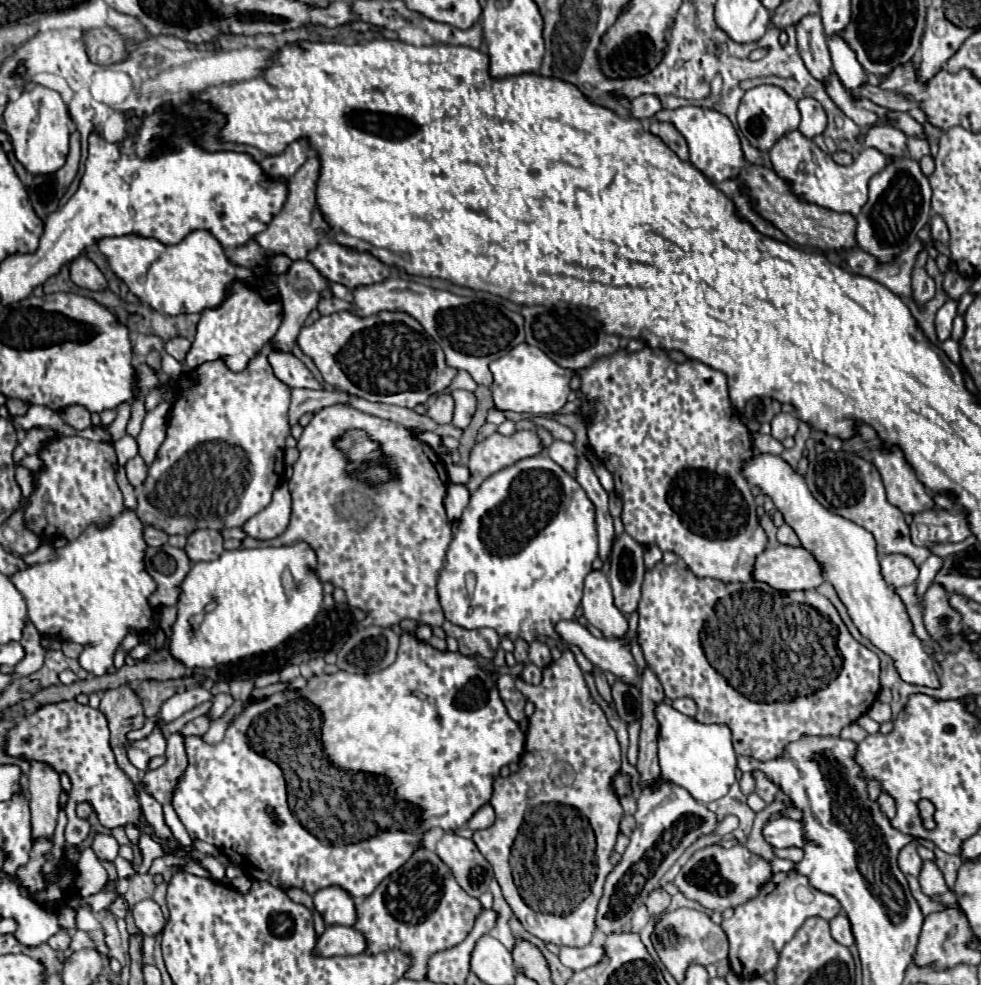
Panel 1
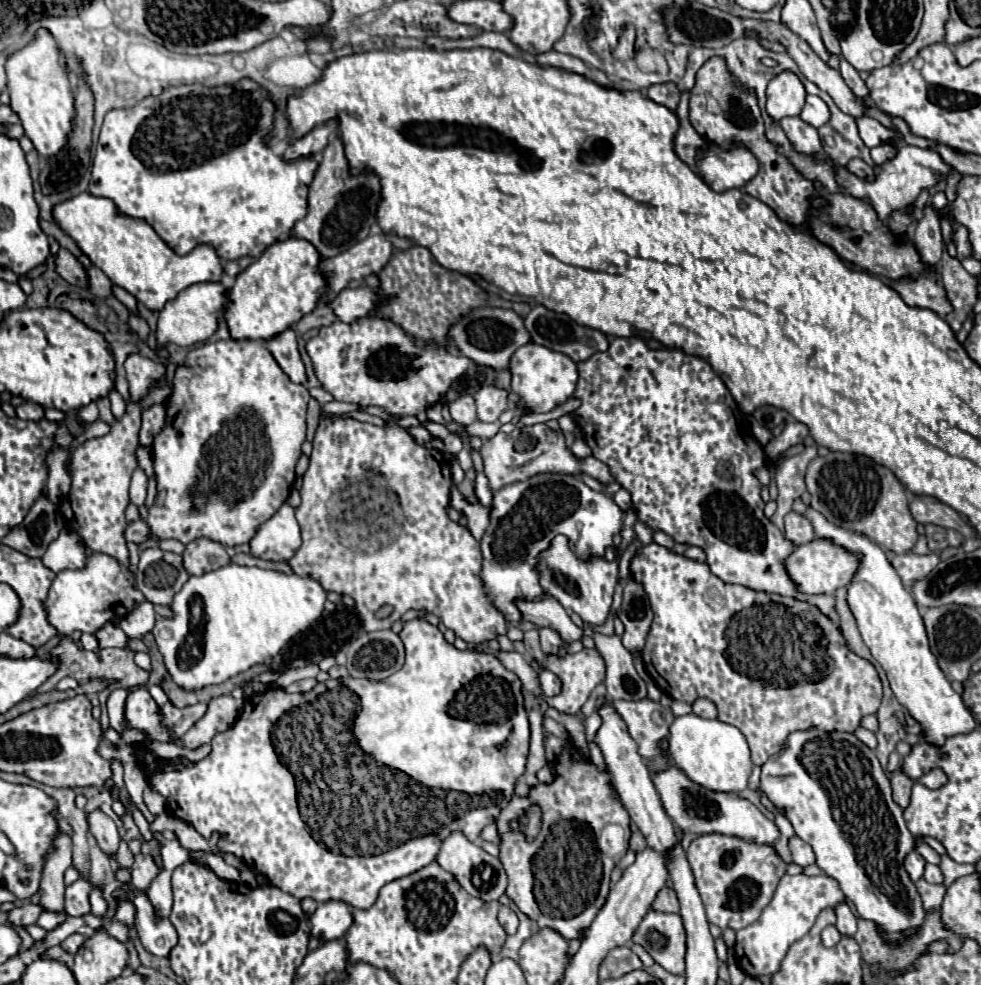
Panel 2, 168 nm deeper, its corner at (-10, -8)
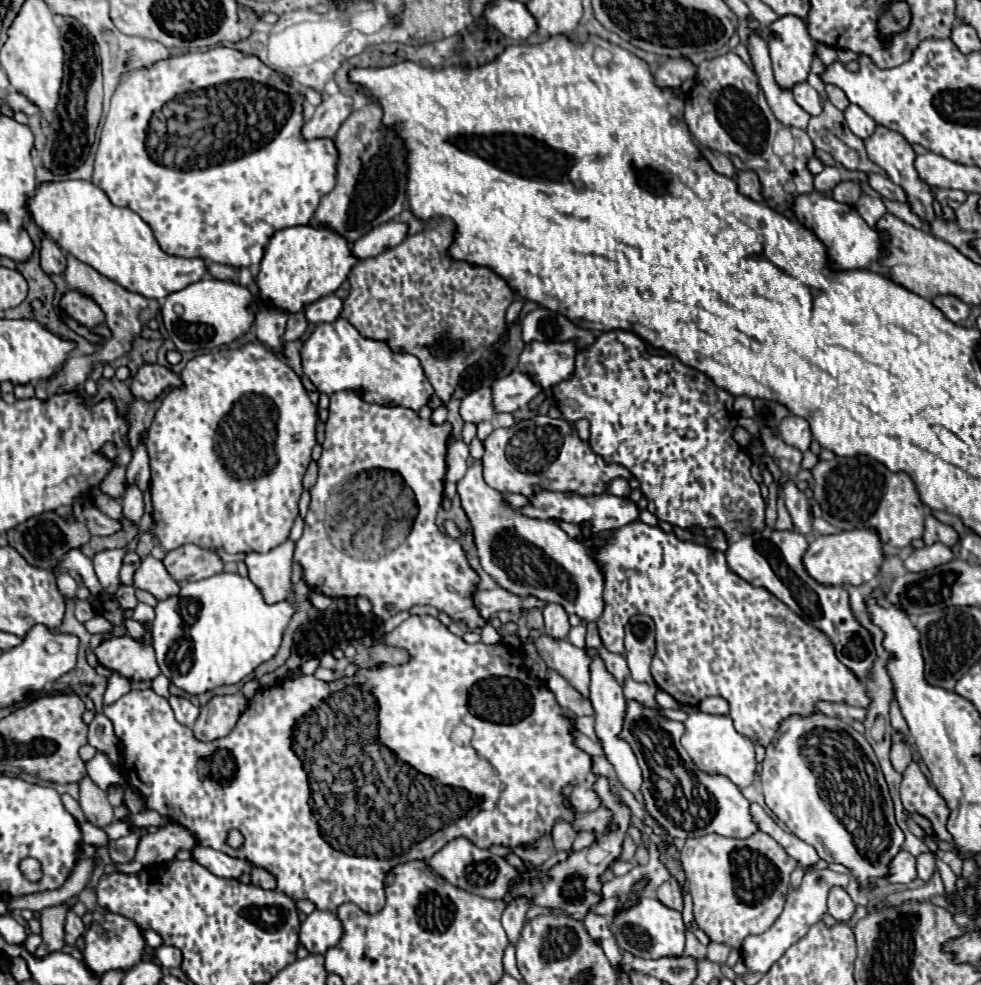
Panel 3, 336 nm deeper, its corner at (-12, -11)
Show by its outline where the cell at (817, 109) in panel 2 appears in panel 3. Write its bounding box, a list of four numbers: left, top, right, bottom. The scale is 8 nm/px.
[793,82,821,116]

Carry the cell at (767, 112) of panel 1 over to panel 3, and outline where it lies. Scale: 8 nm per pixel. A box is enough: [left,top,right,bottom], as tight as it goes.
[767,14,817,90]

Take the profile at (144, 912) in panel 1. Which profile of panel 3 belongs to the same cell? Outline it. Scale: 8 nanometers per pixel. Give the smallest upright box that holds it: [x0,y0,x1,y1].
[155,944,183,968]

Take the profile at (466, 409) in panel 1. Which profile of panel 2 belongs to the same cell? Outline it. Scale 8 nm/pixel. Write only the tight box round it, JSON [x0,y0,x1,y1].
[475,387,509,423]

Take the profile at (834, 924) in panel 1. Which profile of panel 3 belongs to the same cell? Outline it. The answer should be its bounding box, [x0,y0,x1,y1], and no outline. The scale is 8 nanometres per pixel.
[827,886,855,922]

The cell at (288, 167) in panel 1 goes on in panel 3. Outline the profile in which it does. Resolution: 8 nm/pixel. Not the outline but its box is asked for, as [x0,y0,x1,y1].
[303,92,353,140]

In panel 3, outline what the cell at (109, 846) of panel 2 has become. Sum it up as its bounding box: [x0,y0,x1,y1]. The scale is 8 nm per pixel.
[79,778,113,826]

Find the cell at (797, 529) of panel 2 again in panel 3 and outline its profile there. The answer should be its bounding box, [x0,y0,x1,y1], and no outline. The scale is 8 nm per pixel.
[783,480,811,536]

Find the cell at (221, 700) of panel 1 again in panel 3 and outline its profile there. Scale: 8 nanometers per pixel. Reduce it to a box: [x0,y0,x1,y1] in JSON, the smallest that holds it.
[193,692,247,742]

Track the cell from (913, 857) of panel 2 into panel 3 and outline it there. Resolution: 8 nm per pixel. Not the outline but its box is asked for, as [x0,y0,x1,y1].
[885,850,917,884]

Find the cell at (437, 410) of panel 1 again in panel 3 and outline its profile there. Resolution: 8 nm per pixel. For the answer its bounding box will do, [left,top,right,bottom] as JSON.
[461,386,495,422]

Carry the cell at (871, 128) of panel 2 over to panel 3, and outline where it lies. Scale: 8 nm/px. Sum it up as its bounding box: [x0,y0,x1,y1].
[843,104,877,138]

